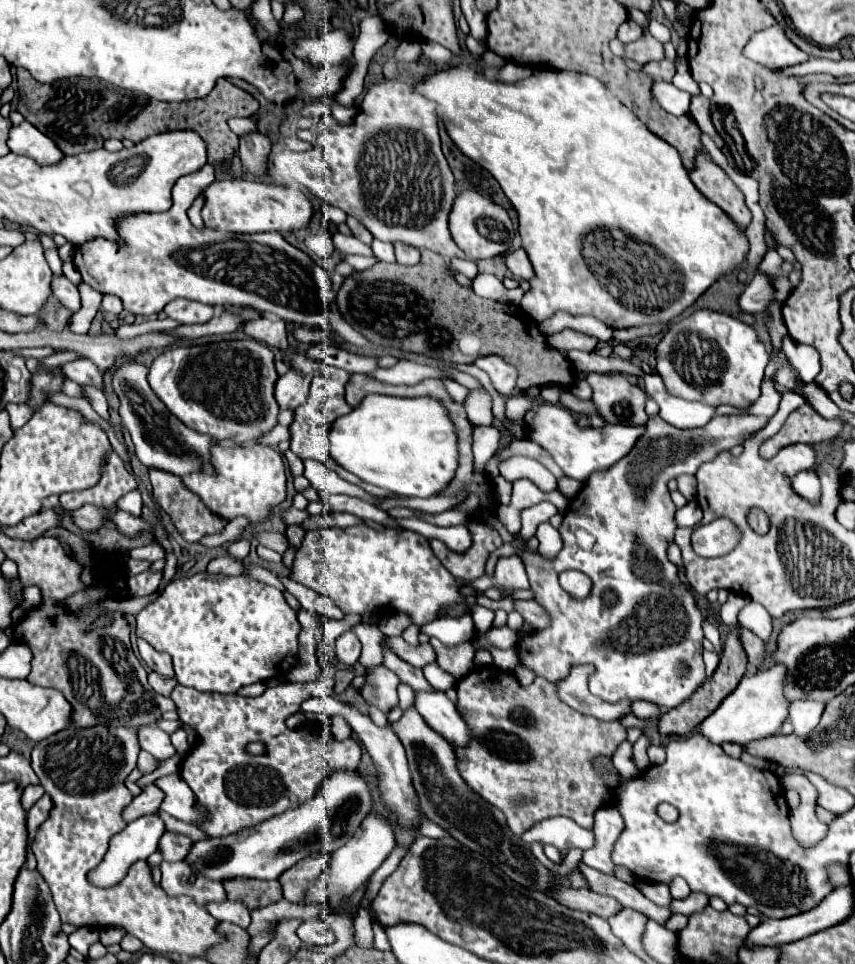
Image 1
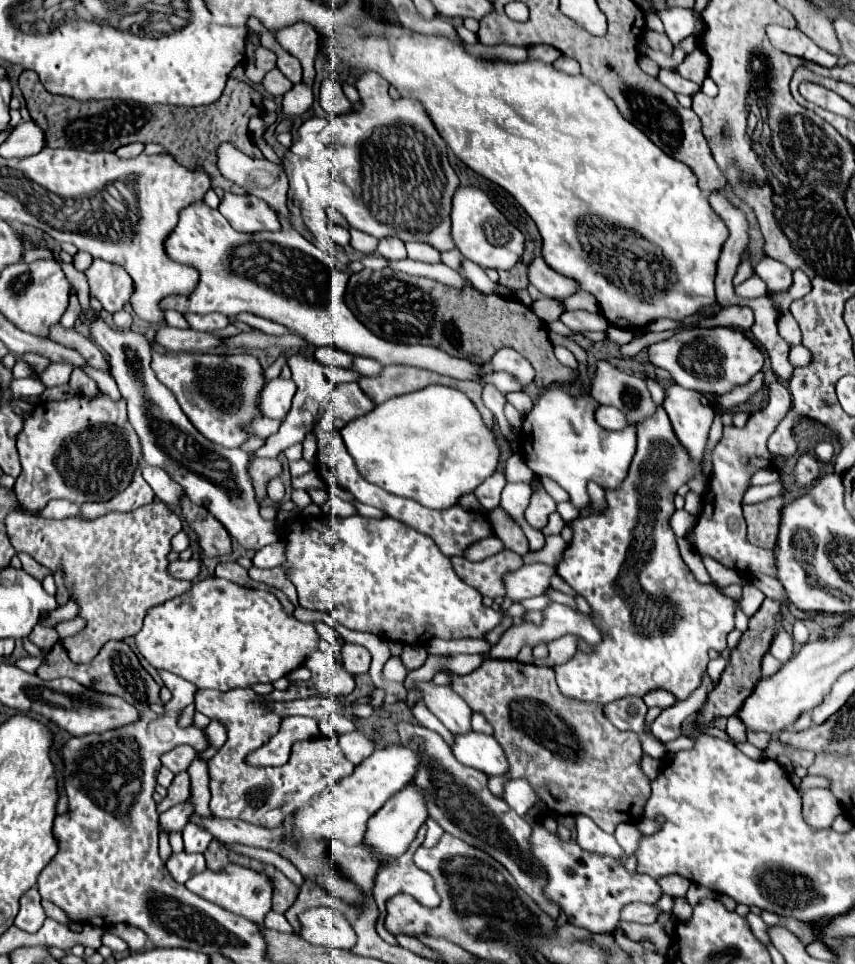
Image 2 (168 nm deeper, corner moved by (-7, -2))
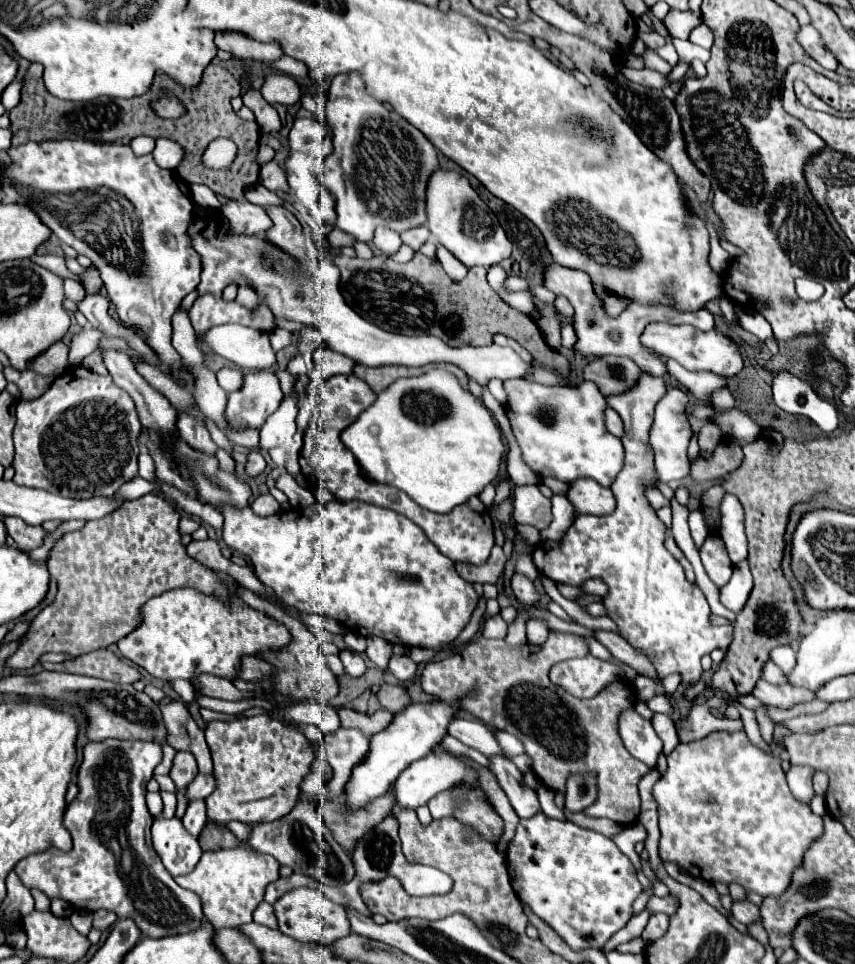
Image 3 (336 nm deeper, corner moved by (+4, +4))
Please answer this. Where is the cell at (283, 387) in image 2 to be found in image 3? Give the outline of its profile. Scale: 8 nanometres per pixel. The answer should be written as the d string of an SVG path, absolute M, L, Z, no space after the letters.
M272 371L248 373L244 377L244 385L228 395L228 407L226 407L228 421L232 423L232 427L262 427L266 417L278 409L282 397L284 393L280 389L278 377Z

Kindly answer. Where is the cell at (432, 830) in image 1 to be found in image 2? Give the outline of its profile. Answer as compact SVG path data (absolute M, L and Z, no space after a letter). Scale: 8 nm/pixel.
M425 825L417 831L417 837L415 837L415 841L411 843L411 847L401 855L401 857L393 857L391 861L383 861L383 867L379 867L379 871L377 871L377 875L375 875L375 881L373 881L373 897L375 897L375 903L377 903L377 909L379 909L379 917L377 917L377 923L375 923L375 929L377 929L377 933L379 933L379 937L383 939L383 941L387 941L387 943L395 943L397 945L397 941L395 941L395 937L385 929L385 925L383 925L383 919L385 919L385 903L389 901L389 897L393 897L393 895L397 895L397 893L407 893L407 895L415 895L415 899L419 901L419 903L423 903L425 907L435 907L435 905L439 905L439 893L435 891L435 881L431 881L431 875L429 873L425 873L425 871L421 871L421 869L413 869L413 853L415 853L415 849L423 843L423 839L425 839Z

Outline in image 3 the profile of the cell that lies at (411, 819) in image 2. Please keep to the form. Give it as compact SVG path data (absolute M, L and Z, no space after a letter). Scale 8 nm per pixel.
M440 749L440 751L432 751L430 755L426 755L424 759L412 763L410 767L406 767L400 777L396 779L396 783L392 785L392 795L394 795L394 805L402 807L402 809L412 809L416 811L418 807L426 805L436 793L456 785L456 783L464 783L464 785L472 785L476 781L476 773L466 767L462 761L460 761L460 755L454 755L446 749Z

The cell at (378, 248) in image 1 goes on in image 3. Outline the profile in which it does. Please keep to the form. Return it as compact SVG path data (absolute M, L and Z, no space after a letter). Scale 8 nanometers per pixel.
M378 227L376 235L374 235L374 247L380 249L384 255L392 255L400 249L402 241L400 235L388 227Z

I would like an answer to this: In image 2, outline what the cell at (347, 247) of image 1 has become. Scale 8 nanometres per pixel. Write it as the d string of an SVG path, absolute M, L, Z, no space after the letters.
M329 223L329 235L331 235L331 239L335 241L335 243L339 243L339 245L349 245L349 231L347 229L343 229L343 227L339 227L339 225L335 225L335 223Z

